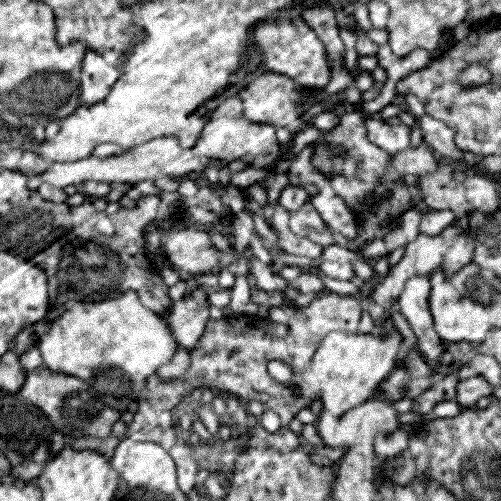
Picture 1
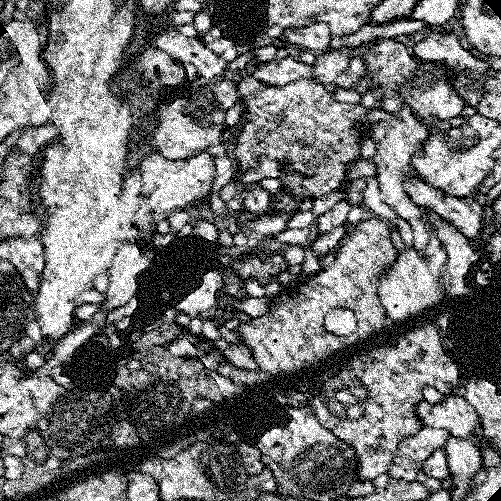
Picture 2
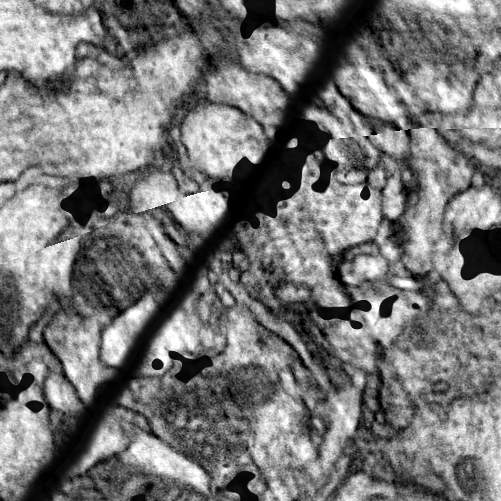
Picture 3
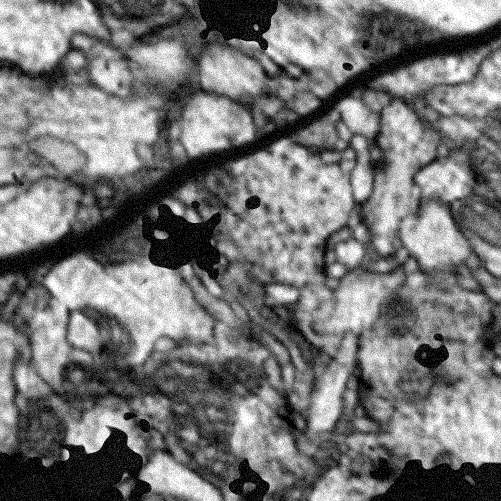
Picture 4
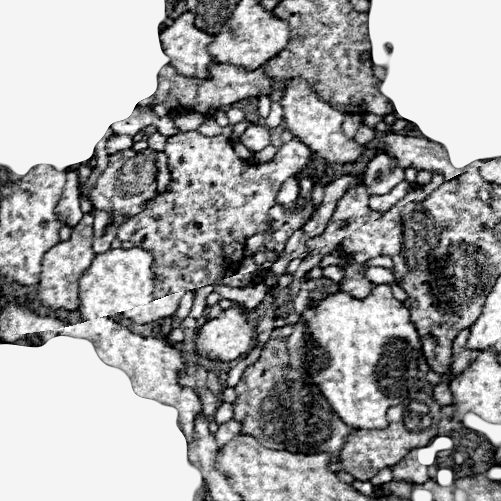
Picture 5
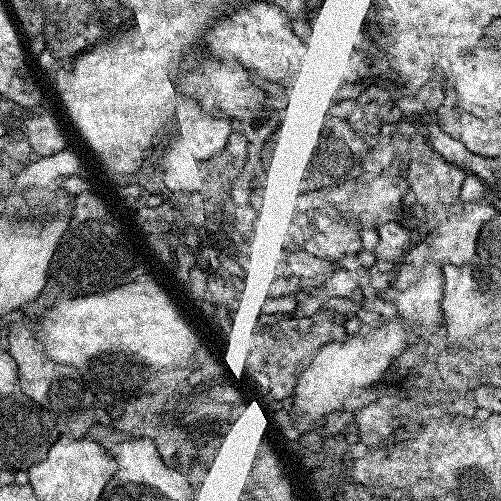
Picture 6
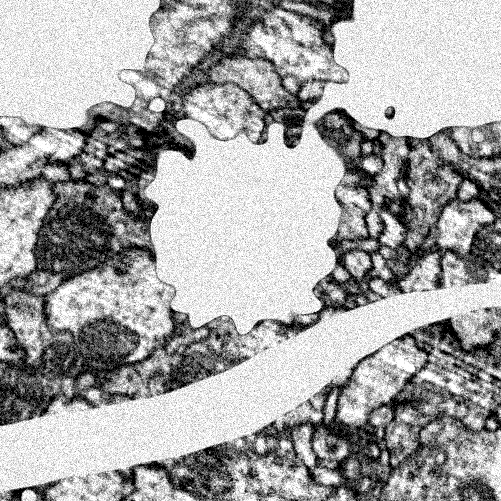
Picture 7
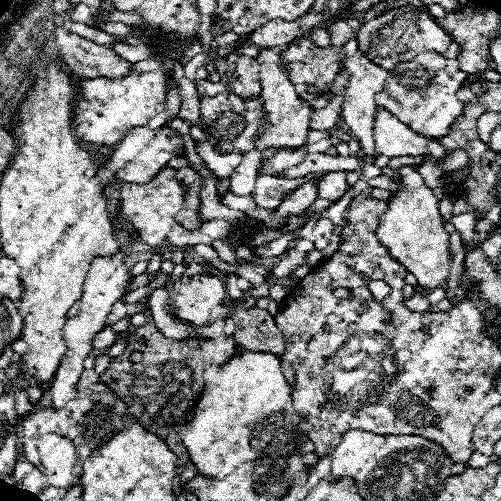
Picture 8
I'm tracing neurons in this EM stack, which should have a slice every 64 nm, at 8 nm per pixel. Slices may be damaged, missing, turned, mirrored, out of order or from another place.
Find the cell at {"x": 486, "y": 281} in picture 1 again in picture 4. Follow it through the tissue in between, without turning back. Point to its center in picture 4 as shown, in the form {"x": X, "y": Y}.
{"x": 430, "y": 234}

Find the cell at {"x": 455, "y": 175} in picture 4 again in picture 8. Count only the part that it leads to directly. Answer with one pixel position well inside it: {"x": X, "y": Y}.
{"x": 366, "y": 78}

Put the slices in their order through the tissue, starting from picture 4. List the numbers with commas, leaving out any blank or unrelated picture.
4, 3, 5, 7, 6, 8, 1, 2

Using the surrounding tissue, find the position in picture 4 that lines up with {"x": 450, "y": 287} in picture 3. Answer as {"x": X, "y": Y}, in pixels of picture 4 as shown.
{"x": 417, "y": 265}

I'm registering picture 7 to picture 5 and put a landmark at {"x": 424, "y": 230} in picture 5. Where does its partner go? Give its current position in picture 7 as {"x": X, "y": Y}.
{"x": 264, "y": 441}

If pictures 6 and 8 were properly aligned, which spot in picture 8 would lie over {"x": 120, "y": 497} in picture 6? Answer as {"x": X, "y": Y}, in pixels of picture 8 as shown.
{"x": 379, "y": 488}

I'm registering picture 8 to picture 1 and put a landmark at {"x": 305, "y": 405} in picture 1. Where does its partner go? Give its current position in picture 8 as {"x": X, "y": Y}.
{"x": 395, "y": 288}

